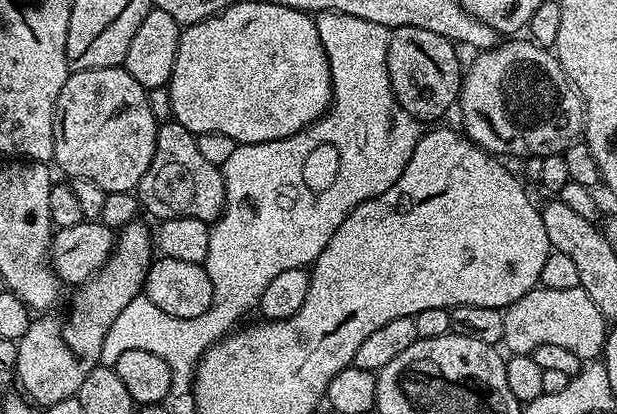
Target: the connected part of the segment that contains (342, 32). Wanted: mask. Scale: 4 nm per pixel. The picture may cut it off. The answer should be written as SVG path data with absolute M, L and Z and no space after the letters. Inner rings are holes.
M322 18L317 21L317 26L320 42L324 46L324 54L328 58L328 66L330 67L330 85L334 95L333 100L330 102L330 111L325 112L315 124L310 124L303 132L292 134L287 140L237 145L232 150L232 155L228 158L228 162L222 164L221 170L222 177L224 178L224 190L226 191L226 205L221 216L213 221L210 237L208 238L208 258L204 265L208 278L212 278L212 304L208 306L208 310L204 310L204 314L200 314L200 318L172 319L168 314L157 311L153 302L145 294L140 294L135 300L128 302L128 306L124 306L124 310L120 310L120 315L116 317L116 322L112 322L102 347L100 360L103 365L113 366L116 358L120 358L120 354L125 352L156 354L156 358L164 358L164 362L168 362L170 367L170 373L172 374L170 396L174 398L176 396L189 397L192 392L192 381L194 379L194 370L198 366L198 359L217 340L222 339L223 336L229 336L231 332L235 331L237 324L234 323L241 316L246 316L250 311L255 311L258 308L258 299L264 294L264 290L268 290L268 282L272 282L272 278L277 278L279 274L284 274L284 270L306 268L313 265L319 254L324 250L324 246L328 246L332 234L336 234L340 222L344 222L344 218L348 218L351 210L366 200L371 200L380 194L384 194L384 190L388 190L388 186L392 186L396 182L396 178L400 178L404 174L404 166L408 166L408 162L418 145L418 139L424 134L424 128L415 116L408 114L408 110L404 110L404 106L400 106L400 102L396 102L396 94L392 90L392 82L388 78L388 42L390 41L391 29L380 26L376 22L353 18Z

